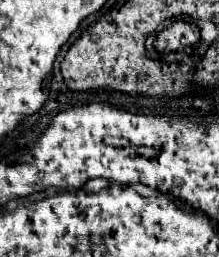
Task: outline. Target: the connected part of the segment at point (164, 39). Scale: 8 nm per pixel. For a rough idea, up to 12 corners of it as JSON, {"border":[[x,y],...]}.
{"border":[[174,21],[156,35],[158,53],[192,53],[196,27]]}

